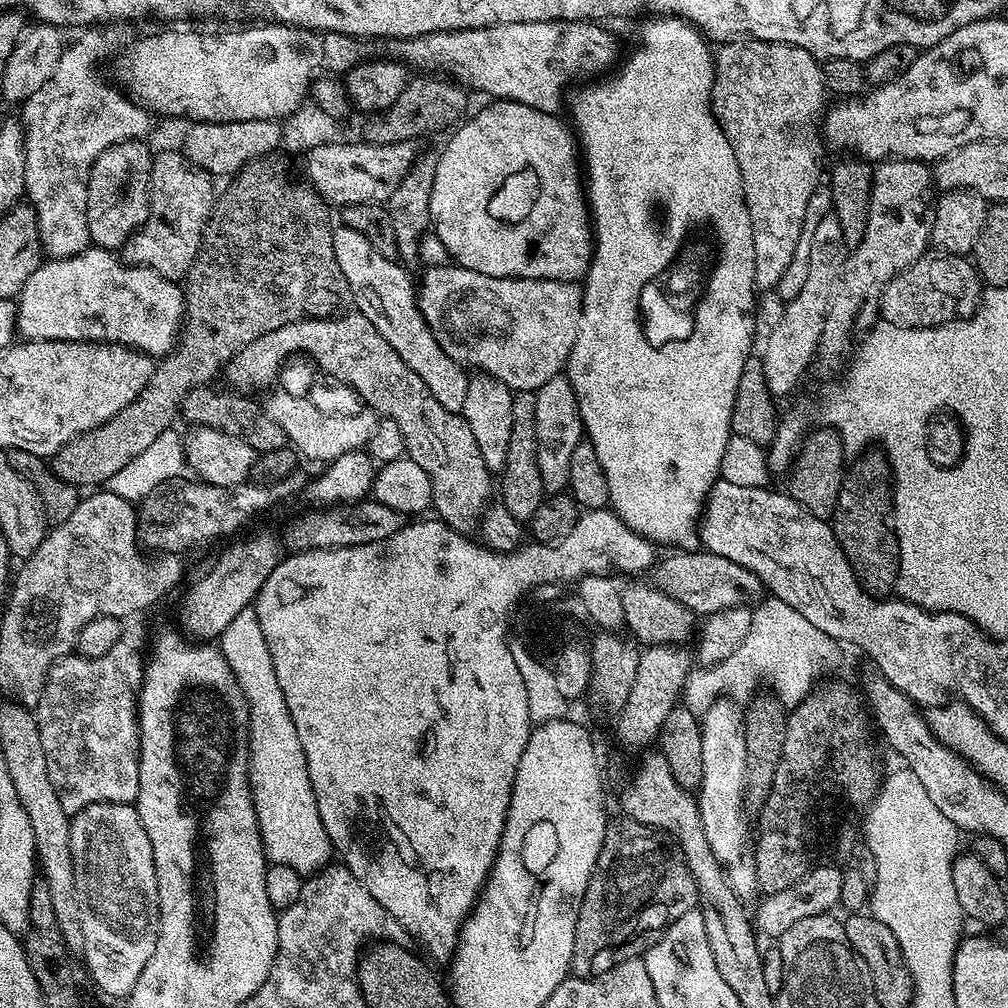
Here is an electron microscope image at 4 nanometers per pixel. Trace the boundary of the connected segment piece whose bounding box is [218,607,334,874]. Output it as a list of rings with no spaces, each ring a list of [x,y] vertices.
[[[255,607],[242,610],[242,614],[235,616],[234,622],[230,622],[230,626],[226,626],[220,635],[218,647],[226,662],[230,662],[230,670],[234,670],[234,678],[238,678],[248,703],[248,785],[252,787],[252,800],[256,803],[256,818],[260,824],[265,857],[274,864],[288,864],[290,870],[295,872],[315,874],[333,859],[334,849],[326,834],[326,826],[322,826],[318,802],[314,802],[302,742],[298,742],[294,718],[290,718],[290,710],[286,710],[286,698],[282,694],[282,686],[278,686],[278,674],[274,674],[274,658],[270,658],[270,650],[266,650],[266,637],[262,635]]]

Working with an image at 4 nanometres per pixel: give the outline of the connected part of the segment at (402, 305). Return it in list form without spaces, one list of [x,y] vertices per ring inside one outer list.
[[[337,227],[332,234],[334,256],[338,258],[338,266],[342,266],[342,274],[348,283],[351,303],[356,303],[355,311],[366,317],[369,322],[386,338],[386,342],[422,378],[430,394],[446,410],[463,413],[466,402],[466,390],[470,379],[469,373],[444,352],[436,335],[428,329],[418,303],[418,288],[396,260],[378,254],[365,236],[358,234],[353,228]]]

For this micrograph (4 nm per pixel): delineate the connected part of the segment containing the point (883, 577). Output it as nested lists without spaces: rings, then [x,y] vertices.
[[[865,450],[858,458],[847,465],[844,481],[838,490],[838,502],[834,506],[830,523],[838,538],[838,546],[842,546],[842,554],[850,562],[850,566],[865,592],[877,598],[888,598],[896,592],[896,583],[900,573],[900,543],[896,537],[896,526],[892,523],[892,468],[880,450]]]

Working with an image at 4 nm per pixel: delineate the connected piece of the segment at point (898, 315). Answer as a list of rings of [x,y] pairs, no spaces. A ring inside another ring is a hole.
[[[942,251],[932,255],[925,254],[915,260],[886,286],[880,299],[879,319],[883,323],[903,328],[937,328],[976,313],[982,295],[982,277],[977,265],[967,255],[953,256]]]

